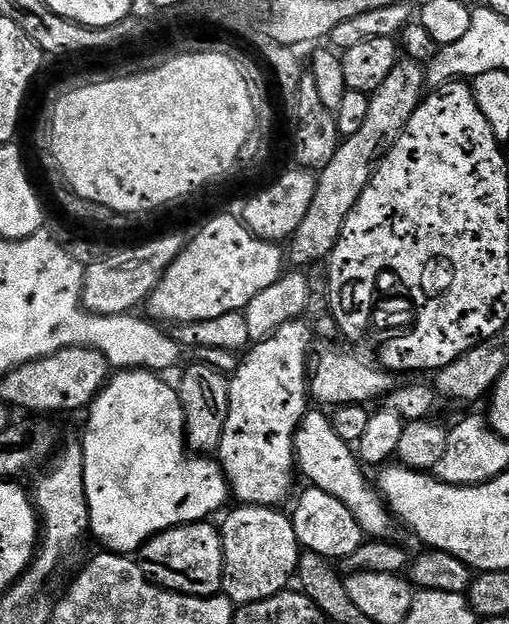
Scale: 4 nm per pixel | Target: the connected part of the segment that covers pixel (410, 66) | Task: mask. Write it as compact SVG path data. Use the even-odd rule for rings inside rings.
M402 59L392 75L380 83L378 90L369 94L368 115L360 131L345 138L331 162L317 174L318 186L316 195L312 195L312 207L308 207L308 215L304 215L300 227L296 227L294 236L288 242L288 261L294 264L291 266L306 267L302 265L314 265L317 261L325 262L329 258L344 231L344 223L352 207L356 207L360 195L364 195L368 183L373 179L376 166L387 160L391 147L402 138L402 132L412 115L419 112L421 105L418 104L424 101L422 89L425 85L423 66L419 62Z

